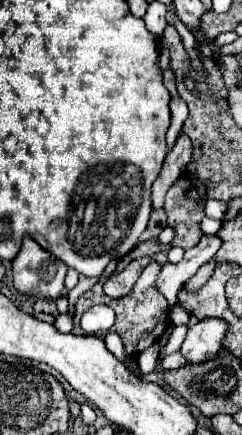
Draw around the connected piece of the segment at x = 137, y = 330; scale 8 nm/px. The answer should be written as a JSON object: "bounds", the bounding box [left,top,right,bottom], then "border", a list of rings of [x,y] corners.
{"bounds":[72,262,168,356],"border":[[[150,262],[150,264],[144,268],[144,272],[140,274],[140,278],[138,278],[136,286],[132,288],[132,292],[130,292],[128,296],[124,296],[124,298],[108,298],[108,296],[102,292],[102,280],[100,280],[96,286],[92,286],[88,292],[84,292],[84,294],[78,298],[72,332],[78,334],[78,330],[80,330],[78,322],[80,322],[80,316],[82,316],[82,312],[84,312],[86,308],[90,308],[90,306],[94,306],[94,304],[106,304],[106,306],[114,308],[114,312],[116,312],[116,322],[114,322],[114,326],[112,326],[112,332],[120,334],[120,338],[122,338],[124,348],[126,348],[128,354],[138,356],[142,350],[146,350],[148,346],[152,346],[154,342],[158,342],[160,336],[162,336],[162,332],[168,328],[168,302],[166,302],[166,298],[158,292],[158,288],[156,288],[156,278],[158,278],[158,274],[160,274],[160,268],[162,268],[162,266],[160,266],[158,262]]]}

